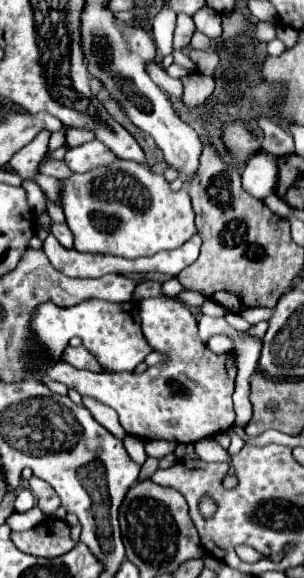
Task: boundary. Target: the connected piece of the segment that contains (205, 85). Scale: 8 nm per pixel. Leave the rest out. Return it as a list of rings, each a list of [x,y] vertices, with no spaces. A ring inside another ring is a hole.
[[[191,72],[191,74],[183,76],[181,82],[185,86],[183,88],[183,102],[187,106],[203,104],[211,96],[211,92],[215,88],[215,80],[211,76],[201,74],[201,72]]]

